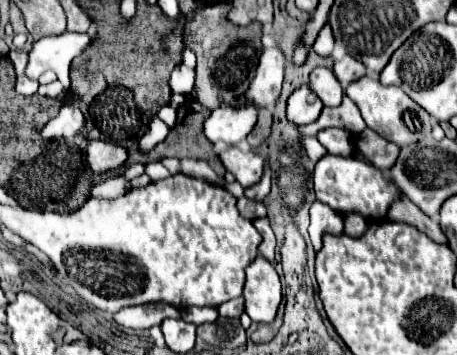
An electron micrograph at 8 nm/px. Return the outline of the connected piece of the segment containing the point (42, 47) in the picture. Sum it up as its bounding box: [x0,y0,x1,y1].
[26,33,94,89]

